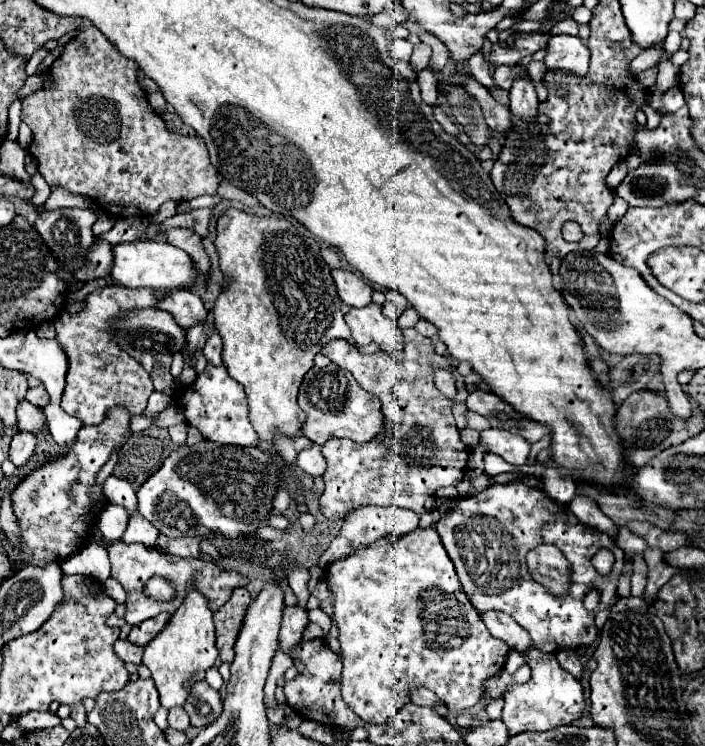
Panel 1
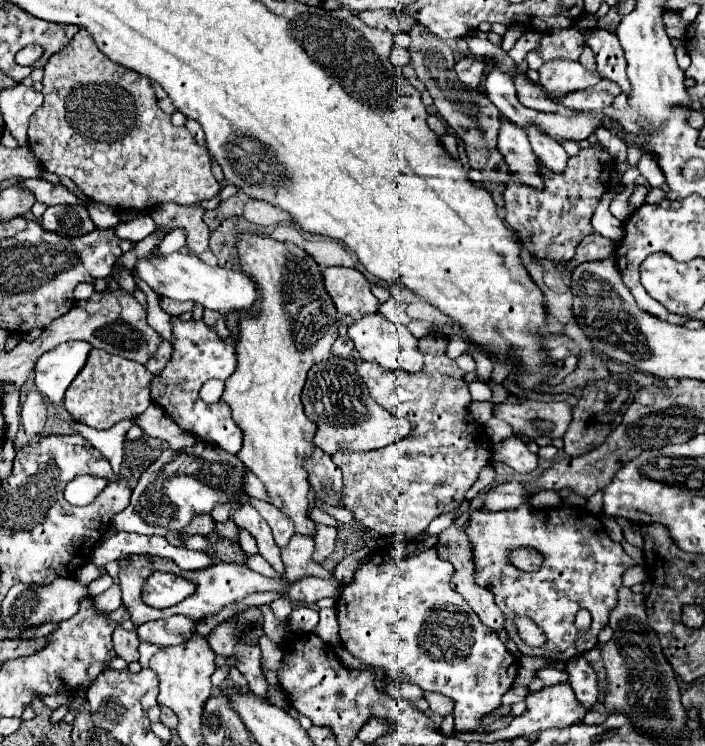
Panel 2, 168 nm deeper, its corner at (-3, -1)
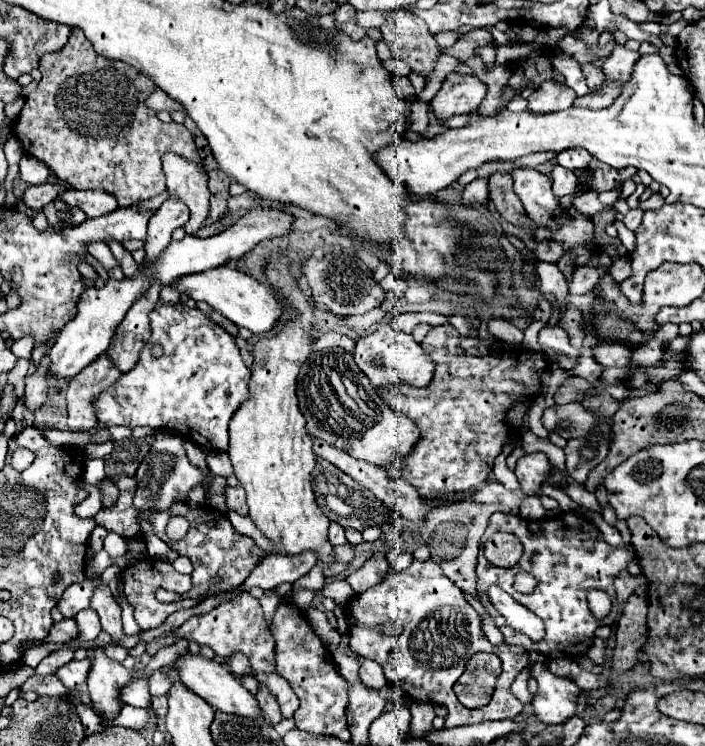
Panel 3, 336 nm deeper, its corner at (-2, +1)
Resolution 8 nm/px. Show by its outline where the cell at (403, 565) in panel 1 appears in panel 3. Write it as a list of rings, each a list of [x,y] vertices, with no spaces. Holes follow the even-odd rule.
[[[414,560],[410,568],[402,572],[390,568],[382,582],[350,598],[346,610],[352,620],[348,634],[350,648],[360,656],[378,662],[384,668],[388,680],[402,684],[402,690],[412,698],[446,706],[446,728],[514,718],[522,712],[524,704],[510,694],[510,684],[528,664],[528,652],[522,646],[492,646],[482,632],[482,622],[476,610],[466,602],[464,594],[442,574],[442,568],[434,560]],[[388,622],[396,622],[400,628],[398,634],[388,636],[382,632],[382,626]],[[476,652],[496,654],[502,662],[502,674],[498,676],[494,698],[486,706],[470,710],[458,702],[454,694],[454,682]]]

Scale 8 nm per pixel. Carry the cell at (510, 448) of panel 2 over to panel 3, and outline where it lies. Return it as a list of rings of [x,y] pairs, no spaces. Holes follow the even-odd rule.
[[[536,452],[536,454],[524,454],[516,462],[516,476],[526,494],[540,494],[540,484],[544,482],[546,474],[550,470],[550,462],[546,454]]]

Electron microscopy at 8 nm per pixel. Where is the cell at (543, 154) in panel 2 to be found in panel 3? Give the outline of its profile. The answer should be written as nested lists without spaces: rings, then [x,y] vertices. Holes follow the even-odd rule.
[[[556,158],[550,160],[552,164],[552,172],[550,172],[550,178],[552,178],[552,188],[554,188],[554,196],[566,196],[566,194],[572,194],[576,190],[576,176],[572,170],[568,168],[562,168],[558,164]]]

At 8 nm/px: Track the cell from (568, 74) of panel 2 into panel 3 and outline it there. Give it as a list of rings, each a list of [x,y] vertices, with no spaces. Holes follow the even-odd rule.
[[[542,82],[538,90],[528,98],[528,110],[530,112],[554,112],[554,110],[566,110],[574,104],[576,92],[566,82]]]

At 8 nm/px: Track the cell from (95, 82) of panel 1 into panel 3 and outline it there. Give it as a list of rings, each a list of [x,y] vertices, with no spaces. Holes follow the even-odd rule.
[[[80,28],[72,30],[70,40],[62,50],[40,58],[40,72],[42,80],[38,88],[26,96],[26,104],[14,124],[14,134],[20,138],[28,156],[42,160],[58,178],[68,180],[72,188],[106,190],[114,194],[120,208],[128,208],[138,200],[158,196],[166,190],[162,172],[164,154],[174,152],[204,170],[188,128],[184,124],[164,124],[156,116],[156,110],[146,106],[146,98],[156,90],[156,84],[124,62],[98,56]]]

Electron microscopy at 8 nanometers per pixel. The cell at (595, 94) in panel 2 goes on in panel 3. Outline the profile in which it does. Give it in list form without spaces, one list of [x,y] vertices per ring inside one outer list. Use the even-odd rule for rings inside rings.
[[[616,46],[614,52],[610,54],[610,60],[604,62],[604,84],[598,88],[598,90],[592,90],[592,94],[598,94],[606,84],[610,82],[618,82],[618,84],[624,84],[630,74],[632,74],[632,68],[634,68],[634,62],[638,60],[638,52],[632,52],[632,50],[626,50],[624,46]]]

